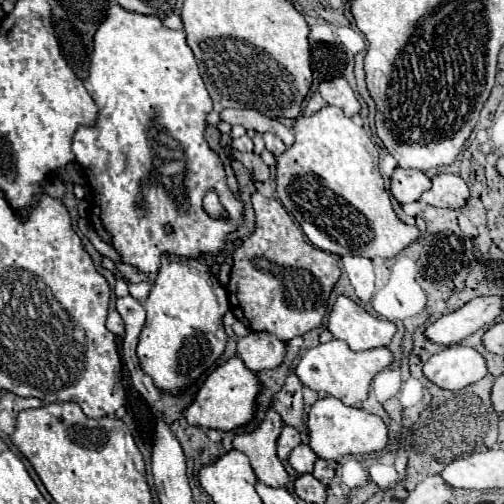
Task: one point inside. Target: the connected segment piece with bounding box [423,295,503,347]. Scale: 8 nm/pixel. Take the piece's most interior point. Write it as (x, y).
(451, 329)

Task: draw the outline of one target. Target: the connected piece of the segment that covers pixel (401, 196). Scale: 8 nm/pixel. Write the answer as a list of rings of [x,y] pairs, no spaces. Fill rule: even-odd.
[[[397,167],[395,173],[391,175],[391,193],[401,205],[419,201],[421,193],[427,191],[429,187],[431,187],[429,177],[415,169],[399,169]]]

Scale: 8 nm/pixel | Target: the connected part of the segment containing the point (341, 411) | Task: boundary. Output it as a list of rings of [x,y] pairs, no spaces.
[[[335,397],[317,399],[311,405],[307,427],[309,427],[309,447],[321,459],[339,459],[343,455],[373,453],[381,451],[387,445],[387,425],[381,421],[381,417],[365,413],[357,407],[347,407]]]

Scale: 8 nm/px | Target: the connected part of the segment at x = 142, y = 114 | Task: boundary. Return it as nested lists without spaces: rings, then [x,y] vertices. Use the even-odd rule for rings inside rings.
[[[113,3],[95,33],[95,49],[85,87],[99,107],[99,117],[93,127],[77,129],[73,153],[83,167],[93,193],[91,223],[99,237],[109,243],[125,263],[135,265],[143,273],[157,273],[161,253],[179,257],[217,253],[217,261],[223,263],[225,253],[233,251],[233,245],[225,241],[225,235],[235,231],[241,223],[243,203],[229,191],[223,163],[205,141],[205,117],[213,109],[213,103],[199,75],[193,51],[187,47],[185,31],[165,27],[155,15],[131,13]],[[207,191],[219,195],[229,213],[227,221],[211,219],[203,211],[201,201]],[[163,225],[171,225],[173,233],[165,233]]]

